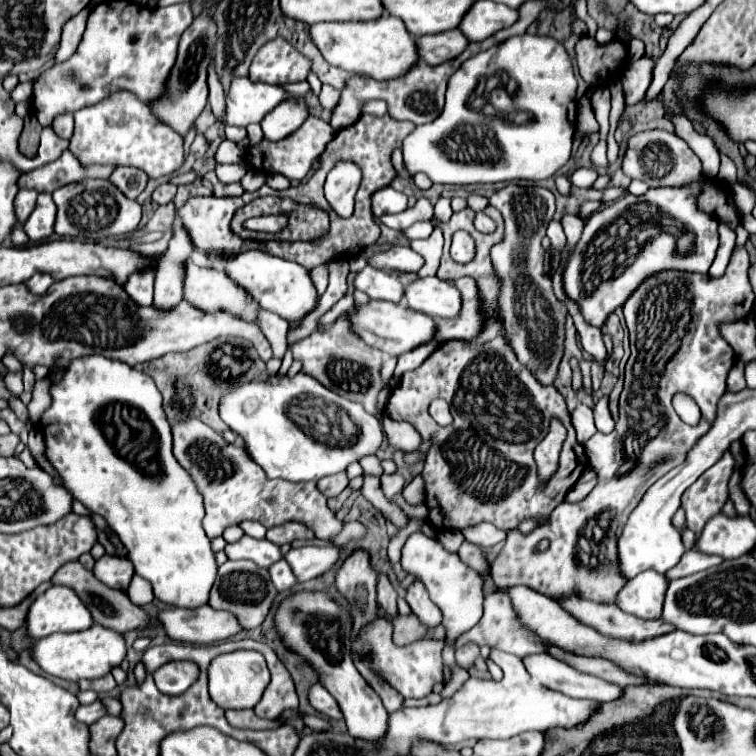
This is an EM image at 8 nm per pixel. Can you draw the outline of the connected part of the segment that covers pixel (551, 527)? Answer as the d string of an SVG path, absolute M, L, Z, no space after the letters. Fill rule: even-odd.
M735 247L723 277L709 277L705 273L687 273L687 271L661 271L657 275L647 277L623 303L623 317L631 335L631 357L625 367L625 387L621 393L621 417L613 429L613 433L603 435L595 433L589 437L583 447L589 459L589 465L599 471L595 489L581 503L563 501L547 519L545 525L531 531L529 535L521 535L515 529L509 531L507 541L495 561L491 563L491 577L497 587L509 585L527 585L551 599L565 599L569 595L579 595L597 603L613 603L617 593L627 585L627 579L621 575L619 559L617 559L617 539L627 523L631 511L639 505L647 489L663 477L673 467L685 461L685 451L693 447L693 443L709 429L713 423L713 415L717 411L717 401L725 393L725 379L731 367L735 365L733 347L721 337L721 323L735 323L745 319L753 309L753 289L747 277L751 263L745 247ZM687 393L697 407L701 409L701 421L691 427L679 419L673 409L673 395ZM597 517L597 539L585 539L581 543L581 535L591 519ZM541 539L549 539L549 549L545 553L537 553L535 545Z

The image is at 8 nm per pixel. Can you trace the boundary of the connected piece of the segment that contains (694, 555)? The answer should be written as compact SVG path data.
M687 551L683 557L681 557L681 563L677 563L677 567L673 567L671 571L667 571L667 579L673 581L677 577L687 577L687 575L693 575L697 571L705 571L709 567L715 567L719 565L723 559L721 557L705 557L701 551Z

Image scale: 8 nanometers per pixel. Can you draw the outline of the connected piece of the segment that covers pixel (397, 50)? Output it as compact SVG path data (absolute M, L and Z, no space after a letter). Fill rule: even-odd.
M387 13L373 21L315 23L309 25L309 37L329 65L341 67L349 73L369 75L373 79L395 79L419 61L413 37L409 35L409 31L405 31L401 19Z

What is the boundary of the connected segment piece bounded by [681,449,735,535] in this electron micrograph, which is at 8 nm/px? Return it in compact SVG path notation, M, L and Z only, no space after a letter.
M727 449L723 457L709 467L681 497L681 507L685 509L685 519L687 527L699 535L705 527L705 523L721 511L725 505L729 493L727 493L727 483L733 473L735 459L731 451Z

